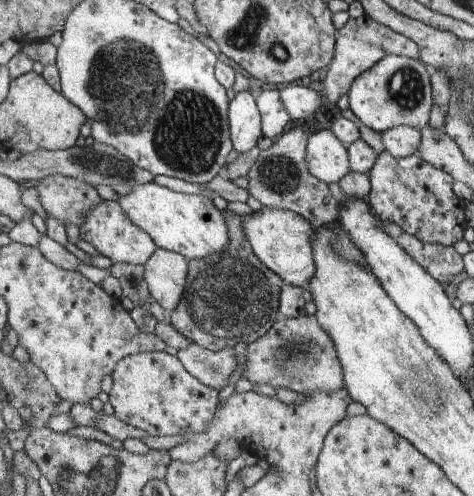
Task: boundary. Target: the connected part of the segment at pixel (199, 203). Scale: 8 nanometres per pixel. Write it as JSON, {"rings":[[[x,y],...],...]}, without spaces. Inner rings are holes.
{"rings":[[[151,181],[134,187],[130,194],[122,196],[117,203],[122,205],[122,209],[139,228],[150,233],[159,248],[182,254],[189,262],[222,253],[230,247],[230,231],[225,213],[217,209],[213,201],[205,195],[175,192]]]}

